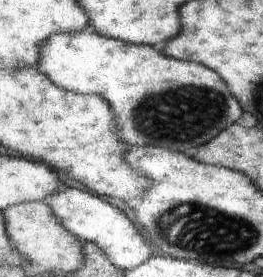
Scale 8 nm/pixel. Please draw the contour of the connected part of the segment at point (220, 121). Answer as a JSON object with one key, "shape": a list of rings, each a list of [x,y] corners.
{"shape":[[[89,27],[80,32],[51,34],[41,46],[36,69],[47,74],[47,78],[55,82],[55,86],[63,86],[65,91],[97,94],[101,98],[107,98],[107,102],[115,106],[115,114],[119,114],[119,130],[123,130],[123,140],[139,144],[137,147],[153,144],[192,156],[199,146],[210,142],[211,138],[236,123],[245,113],[239,108],[239,102],[229,92],[221,76],[205,68],[203,64],[175,60],[153,46],[127,44],[121,40],[105,38]]]}

